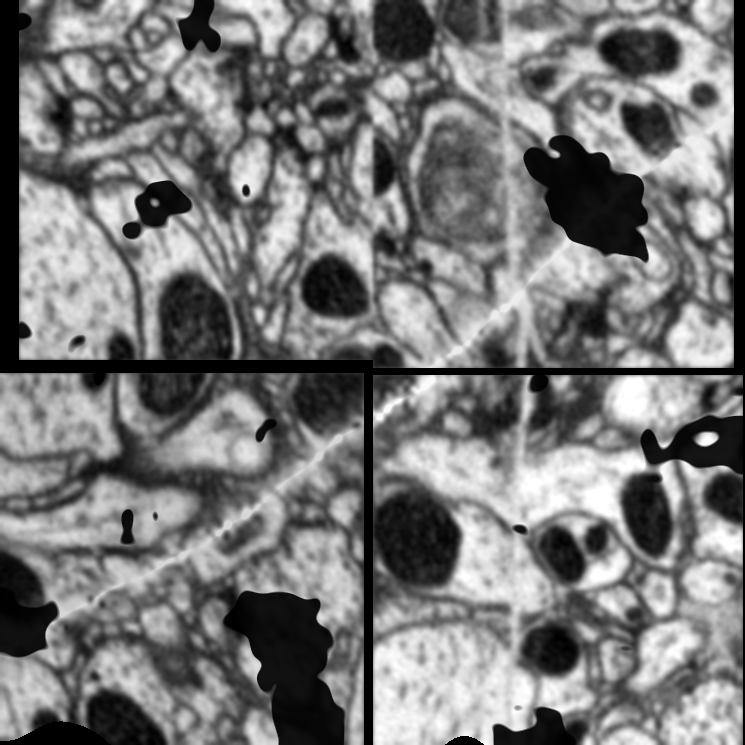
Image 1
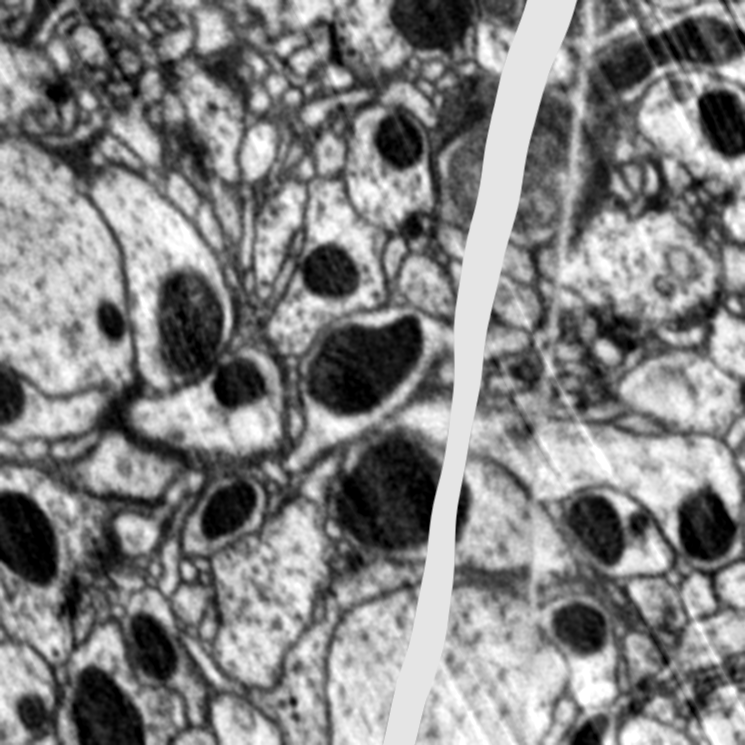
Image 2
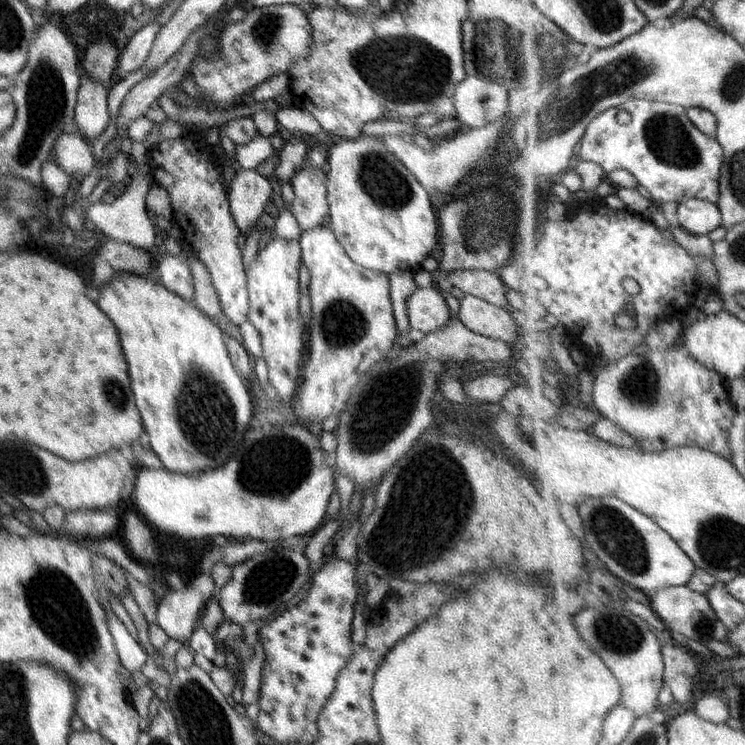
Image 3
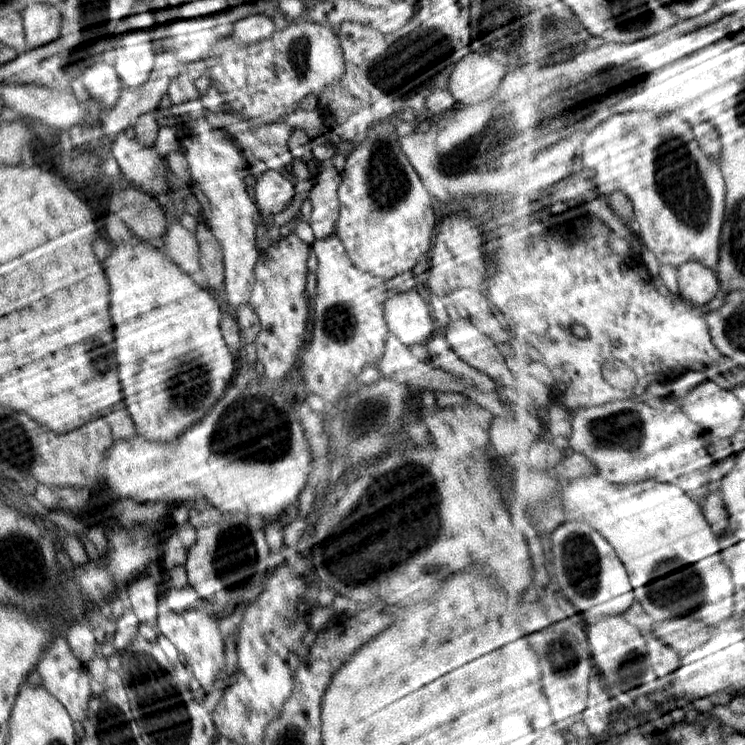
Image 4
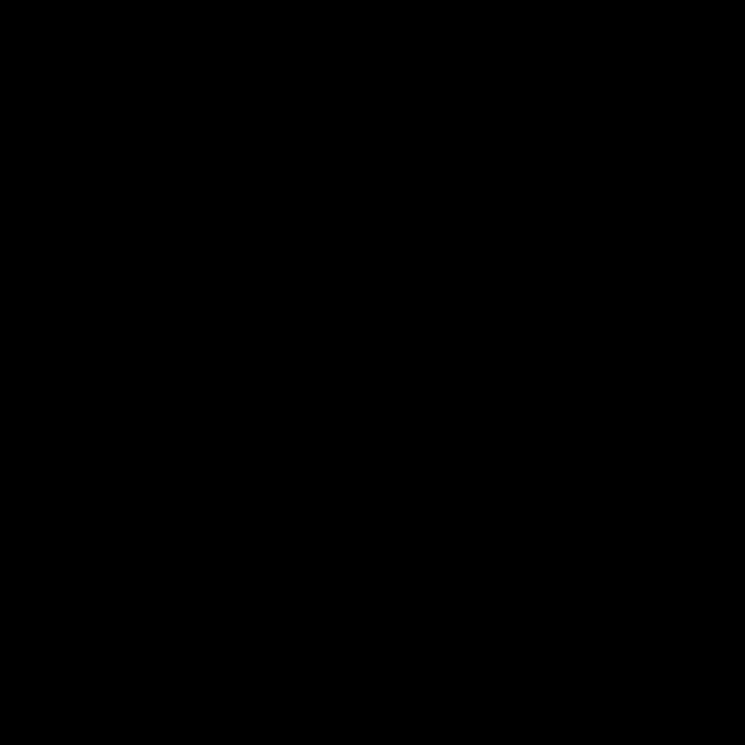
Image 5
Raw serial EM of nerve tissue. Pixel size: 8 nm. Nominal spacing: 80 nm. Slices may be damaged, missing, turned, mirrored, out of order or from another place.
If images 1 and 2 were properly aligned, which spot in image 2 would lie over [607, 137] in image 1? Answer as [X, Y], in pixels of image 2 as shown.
[679, 128]

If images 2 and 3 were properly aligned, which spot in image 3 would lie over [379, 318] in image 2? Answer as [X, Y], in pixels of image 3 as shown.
[396, 355]

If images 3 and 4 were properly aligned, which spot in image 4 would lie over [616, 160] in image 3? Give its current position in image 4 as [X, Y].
[618, 188]

